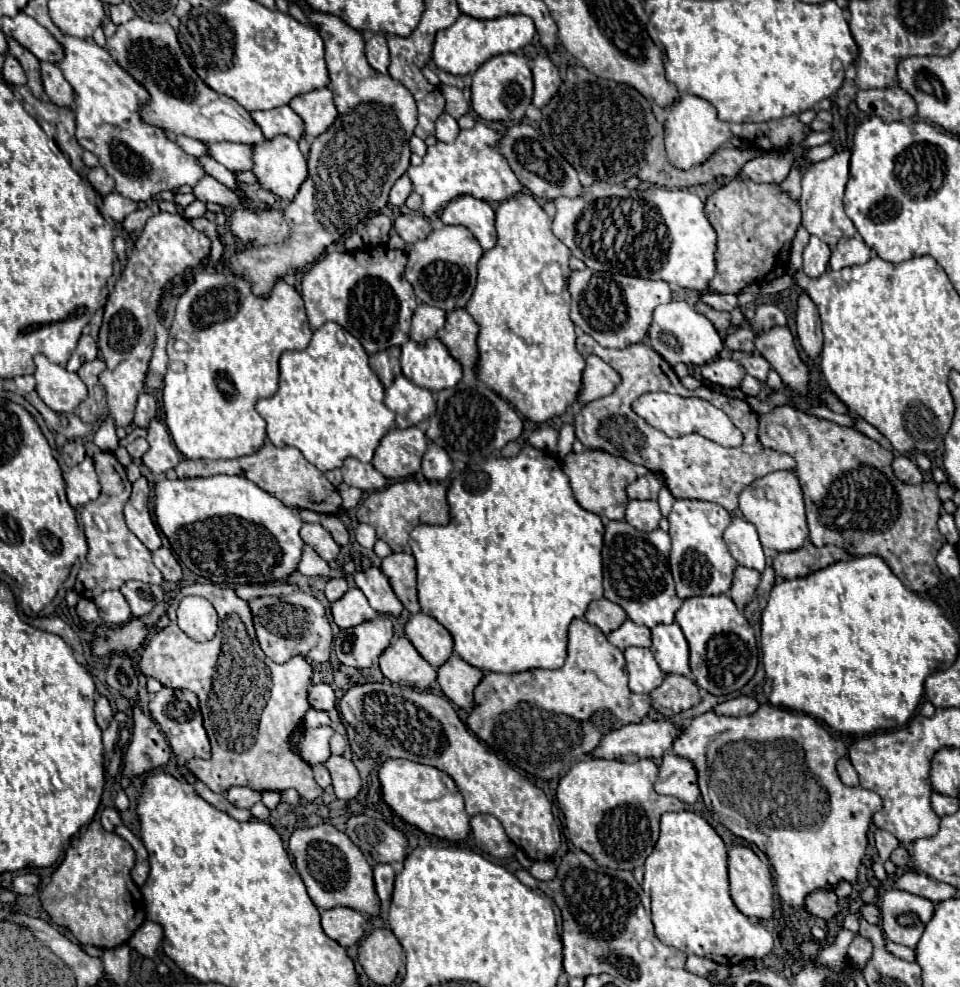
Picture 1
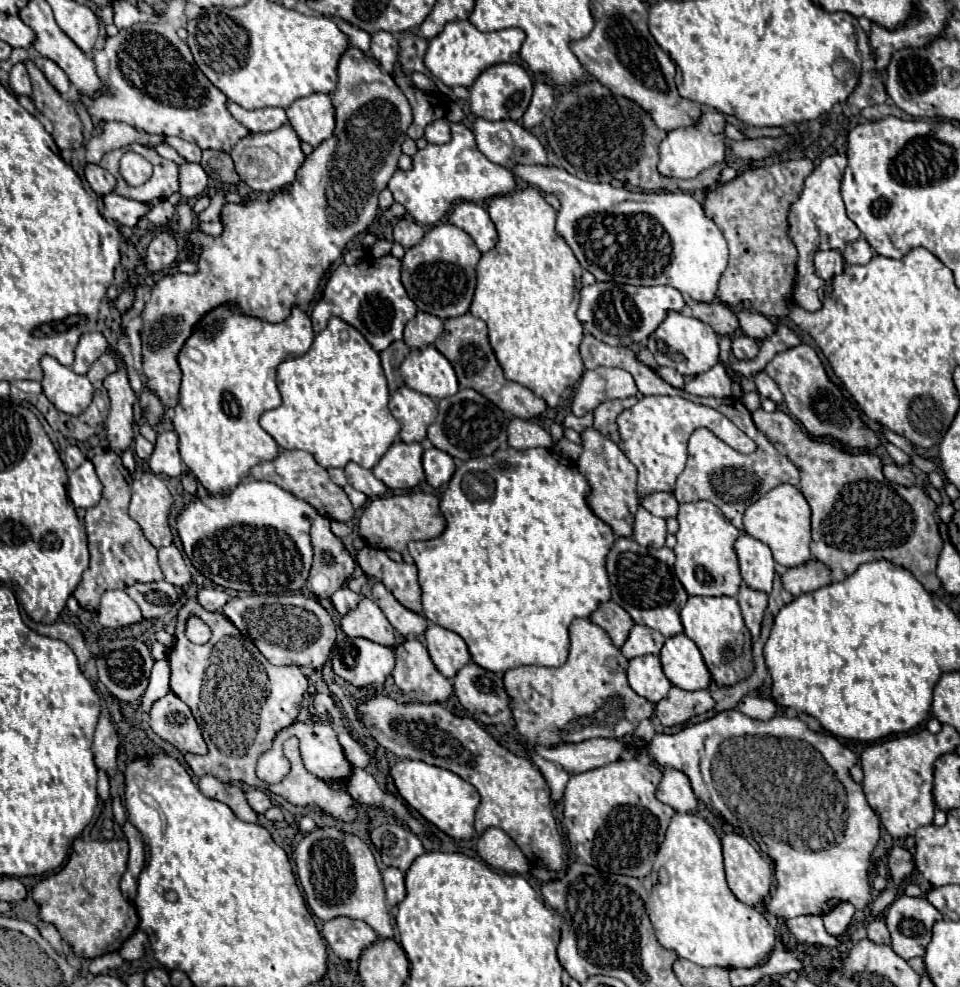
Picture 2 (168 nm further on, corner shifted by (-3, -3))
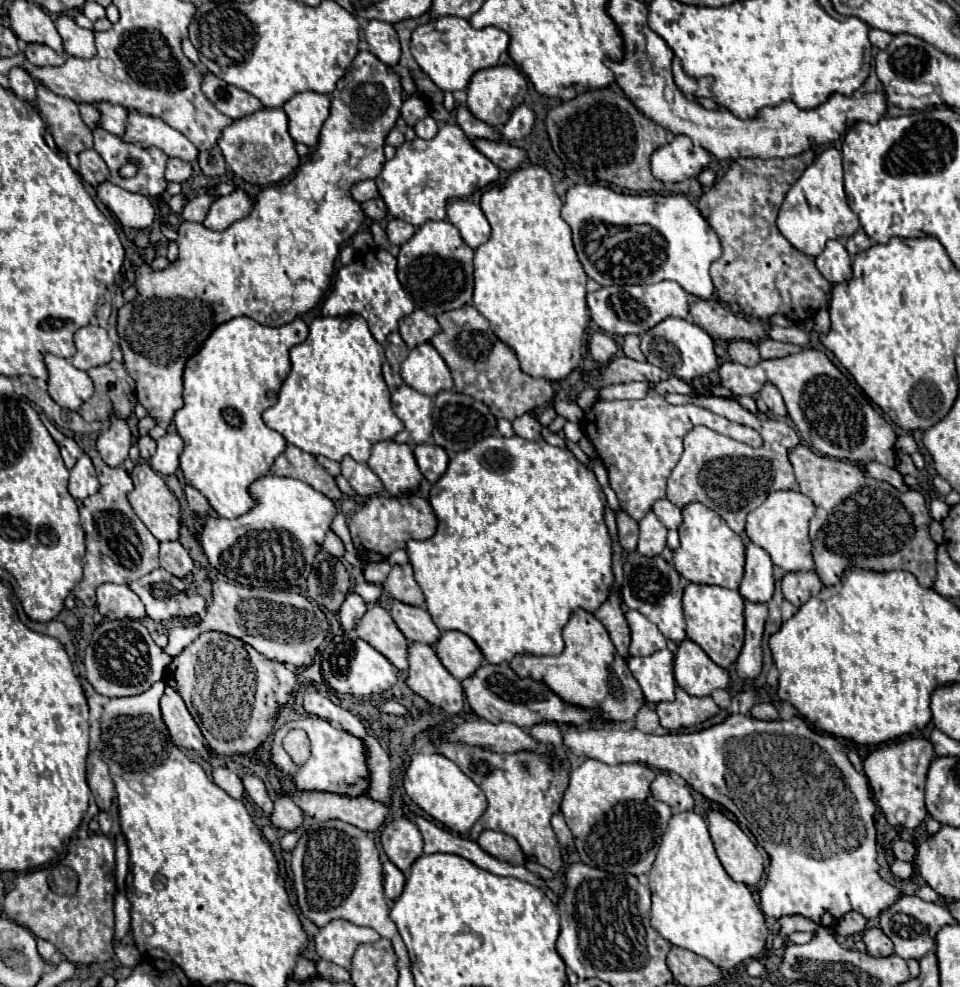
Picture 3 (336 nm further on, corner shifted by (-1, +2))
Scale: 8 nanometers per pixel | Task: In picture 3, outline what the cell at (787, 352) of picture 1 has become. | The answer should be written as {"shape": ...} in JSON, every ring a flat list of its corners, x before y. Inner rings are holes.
{"shape":[[803,349,799,353,763,359,753,367,725,361,719,367,721,385,727,387,735,399,743,395,755,395,761,391,765,381,771,381,783,395,787,413,795,423,799,437,815,451,853,461,869,463,877,461,893,467,895,461,895,433,887,419,883,419,857,385,853,385,829,359,823,351]]}

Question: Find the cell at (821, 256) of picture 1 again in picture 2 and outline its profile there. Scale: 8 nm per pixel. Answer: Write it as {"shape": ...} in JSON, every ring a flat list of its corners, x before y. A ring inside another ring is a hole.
{"shape":[[827,250,827,252,815,254,815,272,825,282,829,282,839,272,843,272,843,266,845,266,845,260,839,250]]}

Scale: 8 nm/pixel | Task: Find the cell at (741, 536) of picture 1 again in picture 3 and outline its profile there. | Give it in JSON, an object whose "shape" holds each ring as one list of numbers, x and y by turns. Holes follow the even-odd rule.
{"shape":[[745,545,745,577,739,587,739,593,743,599,755,601,755,603,767,603,775,591,773,585,773,563,769,553,755,545]]}

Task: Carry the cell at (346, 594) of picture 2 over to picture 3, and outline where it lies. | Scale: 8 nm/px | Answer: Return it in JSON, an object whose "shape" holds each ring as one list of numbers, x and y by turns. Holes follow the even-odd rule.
{"shape":[[349,591,339,609,339,621,343,629,353,629,363,613,365,613,365,601,355,591]]}

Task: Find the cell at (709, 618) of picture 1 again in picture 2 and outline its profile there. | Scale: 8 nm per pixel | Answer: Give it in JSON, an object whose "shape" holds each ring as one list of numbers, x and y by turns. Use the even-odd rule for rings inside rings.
{"shape":[[689,596,681,610,681,622,685,626,685,634,701,650,705,664,719,686,733,686,753,672,753,654,745,644,745,624,737,598]]}

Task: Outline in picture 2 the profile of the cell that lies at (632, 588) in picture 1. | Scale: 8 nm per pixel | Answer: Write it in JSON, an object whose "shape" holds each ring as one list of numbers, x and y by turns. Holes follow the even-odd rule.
{"shape":[[621,538,613,544,607,556,607,572,611,580,611,600,623,606,635,624,645,624,659,630,665,638,683,632,679,610,687,600,687,592,673,572,675,554,669,548,643,548,631,538]]}

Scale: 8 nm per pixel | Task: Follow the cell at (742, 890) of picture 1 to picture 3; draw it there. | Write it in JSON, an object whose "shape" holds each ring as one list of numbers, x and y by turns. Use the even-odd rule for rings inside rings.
{"shape":[[711,811,707,815,707,825,717,849,717,857,727,875,747,887,757,885,763,875,763,857,751,839,735,821,719,811]]}

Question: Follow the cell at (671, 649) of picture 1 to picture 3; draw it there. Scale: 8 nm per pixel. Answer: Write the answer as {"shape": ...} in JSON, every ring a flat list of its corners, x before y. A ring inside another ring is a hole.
{"shape":[[683,639,675,649,673,671,677,685,695,697,705,697,729,685,729,673,717,667,707,653,691,639]]}

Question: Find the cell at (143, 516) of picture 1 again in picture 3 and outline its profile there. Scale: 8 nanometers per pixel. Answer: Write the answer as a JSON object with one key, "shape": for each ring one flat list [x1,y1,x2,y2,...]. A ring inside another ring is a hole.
{"shape":[[139,463,135,465,135,469,131,471,131,479,135,489,127,495,133,511,137,513,137,517,145,523,145,527,155,535,157,541,173,541,179,539,179,501,175,499,175,495,169,491,165,479,161,473,153,471,149,467,149,463]]}

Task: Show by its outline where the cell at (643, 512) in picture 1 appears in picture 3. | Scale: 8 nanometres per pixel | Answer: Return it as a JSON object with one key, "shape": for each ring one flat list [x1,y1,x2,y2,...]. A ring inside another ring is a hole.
{"shape":[[649,511,639,521,639,545,637,551,641,555,659,555,667,543,667,527,657,519,653,511]]}

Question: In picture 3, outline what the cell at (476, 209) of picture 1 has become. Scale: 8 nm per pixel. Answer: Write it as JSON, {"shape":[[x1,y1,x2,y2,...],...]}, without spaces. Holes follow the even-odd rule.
{"shape":[[455,199,447,207,447,219,459,229,463,241,471,249,477,249,491,237,491,227,487,217,483,215,481,207,469,199]]}

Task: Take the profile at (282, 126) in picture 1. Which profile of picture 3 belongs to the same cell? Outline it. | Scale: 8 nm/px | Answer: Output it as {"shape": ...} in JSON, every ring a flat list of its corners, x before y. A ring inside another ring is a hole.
{"shape":[[207,73,203,79,203,91,215,103,215,107,221,113,229,115,231,119,243,119,243,117,253,115,255,111,263,109,263,103,257,97,253,97,233,85,225,85,225,81,217,79,211,73]]}

